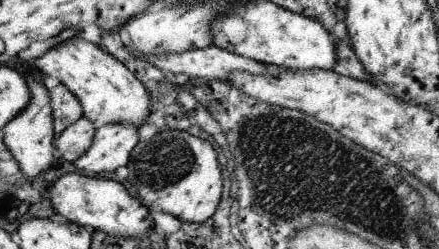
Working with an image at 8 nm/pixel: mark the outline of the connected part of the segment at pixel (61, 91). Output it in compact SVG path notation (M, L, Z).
M62 83L50 89L50 103L54 115L54 133L62 133L62 129L70 129L74 121L82 121L82 105L74 97L74 93L68 91Z

